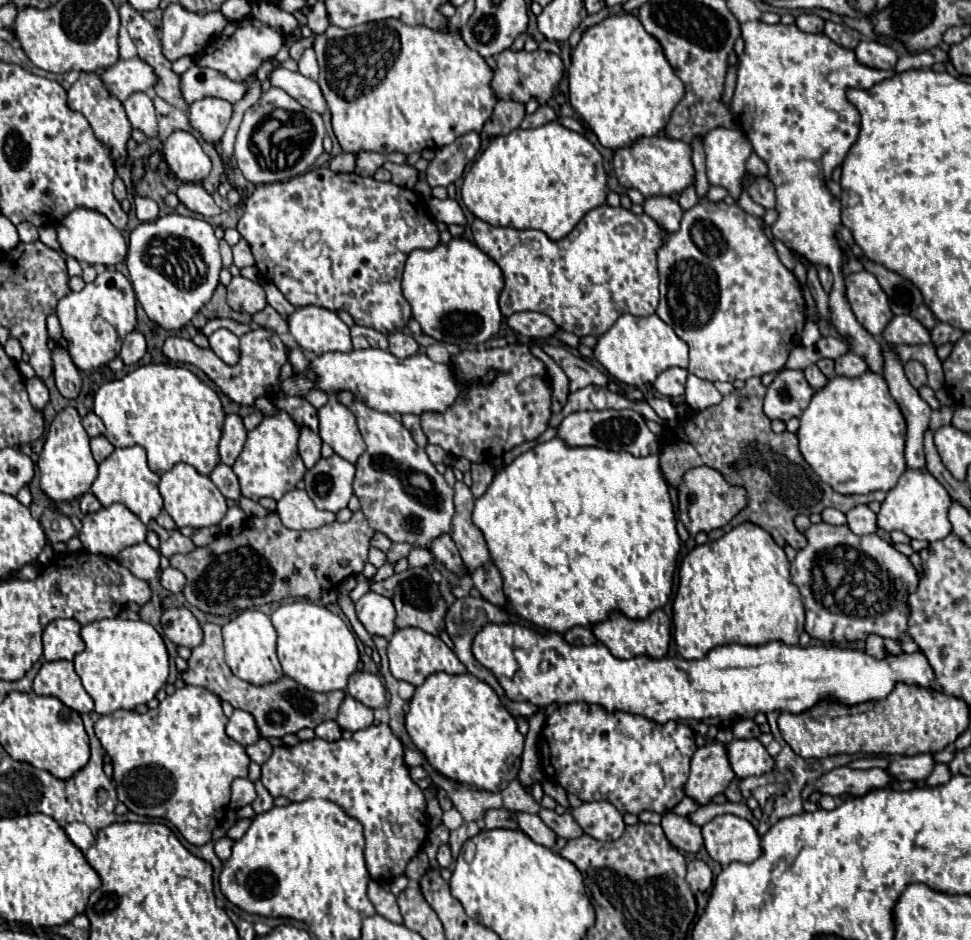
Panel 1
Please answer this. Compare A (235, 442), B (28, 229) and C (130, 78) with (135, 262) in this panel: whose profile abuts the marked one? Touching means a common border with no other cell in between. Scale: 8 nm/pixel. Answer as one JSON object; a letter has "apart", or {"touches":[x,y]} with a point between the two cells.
{"A":"apart","B":"apart","C":"apart"}

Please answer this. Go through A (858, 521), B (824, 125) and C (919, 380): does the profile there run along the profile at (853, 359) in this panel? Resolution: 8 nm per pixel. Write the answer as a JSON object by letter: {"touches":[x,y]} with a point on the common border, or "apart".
{"A":"apart","B":{"touches":[861,357]},"C":"apart"}

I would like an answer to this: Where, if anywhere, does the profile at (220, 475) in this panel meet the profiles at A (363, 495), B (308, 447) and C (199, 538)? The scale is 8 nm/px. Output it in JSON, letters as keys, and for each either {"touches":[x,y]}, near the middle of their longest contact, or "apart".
{"A":"apart","B":"apart","C":"apart"}

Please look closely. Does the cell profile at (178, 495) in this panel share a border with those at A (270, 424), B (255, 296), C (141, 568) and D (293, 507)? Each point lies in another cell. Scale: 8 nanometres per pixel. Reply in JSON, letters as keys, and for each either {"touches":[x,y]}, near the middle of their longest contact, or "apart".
{"A":"apart","B":"apart","C":"apart","D":"apart"}

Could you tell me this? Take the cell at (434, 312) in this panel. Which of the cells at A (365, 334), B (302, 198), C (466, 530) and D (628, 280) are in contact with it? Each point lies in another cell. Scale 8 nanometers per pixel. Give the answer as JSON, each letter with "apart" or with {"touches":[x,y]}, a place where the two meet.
{"A":"apart","B":{"touches":[403,270]},"C":"apart","D":{"touches":[501,275]}}

